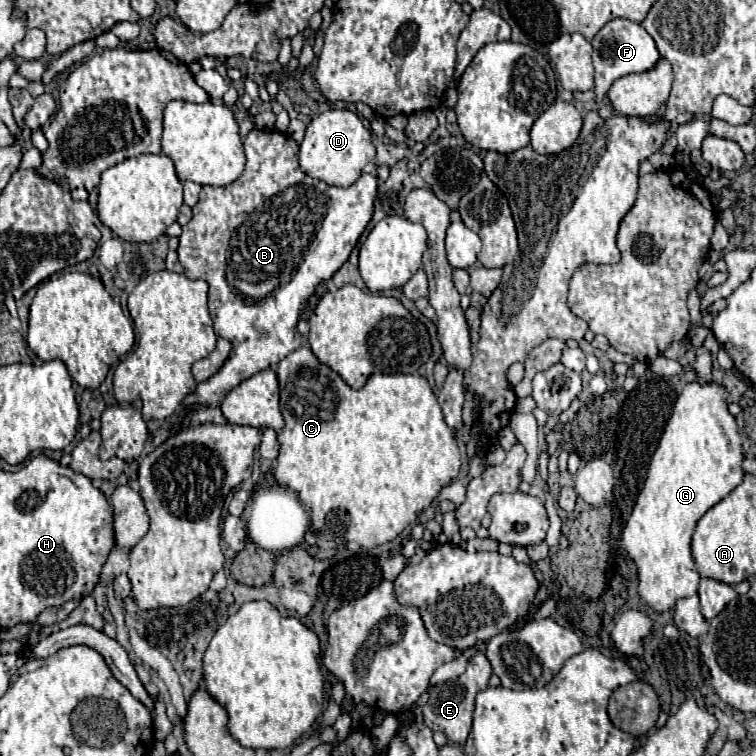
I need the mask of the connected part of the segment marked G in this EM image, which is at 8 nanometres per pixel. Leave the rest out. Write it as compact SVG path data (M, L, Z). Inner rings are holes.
M698 381L686 385L674 405L672 417L664 429L658 449L652 455L644 489L640 491L632 515L622 531L622 547L638 567L638 597L652 611L656 613L670 611L674 609L678 599L696 595L700 575L696 571L694 557L690 553L694 527L710 507L714 507L736 485L742 483L744 477L742 459L744 459L742 437L738 433L736 419L728 413L724 387L716 383L698 383Z

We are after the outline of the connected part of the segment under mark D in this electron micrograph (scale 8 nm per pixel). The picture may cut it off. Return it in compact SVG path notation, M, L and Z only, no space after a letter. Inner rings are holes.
M330 109L320 113L306 127L306 135L300 143L300 169L328 185L350 187L362 173L362 169L374 159L376 149L372 143L372 133L362 125L360 117L348 109Z

